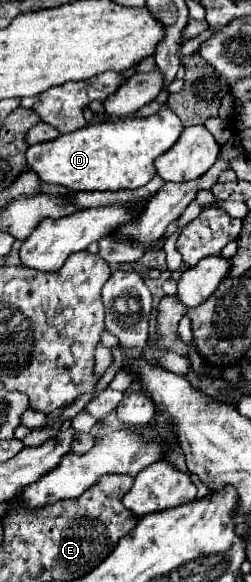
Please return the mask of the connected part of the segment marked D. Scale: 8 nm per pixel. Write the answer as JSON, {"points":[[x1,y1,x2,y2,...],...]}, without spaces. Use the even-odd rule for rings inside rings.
{"points":[[164,106,164,110,150,118,132,120,106,120,86,126,76,132,60,134,60,138,34,144,26,150,28,168,38,174,46,184,60,184,70,192,94,190,124,190,140,188,156,176,154,158,172,148,180,138,184,126,180,118]]}

